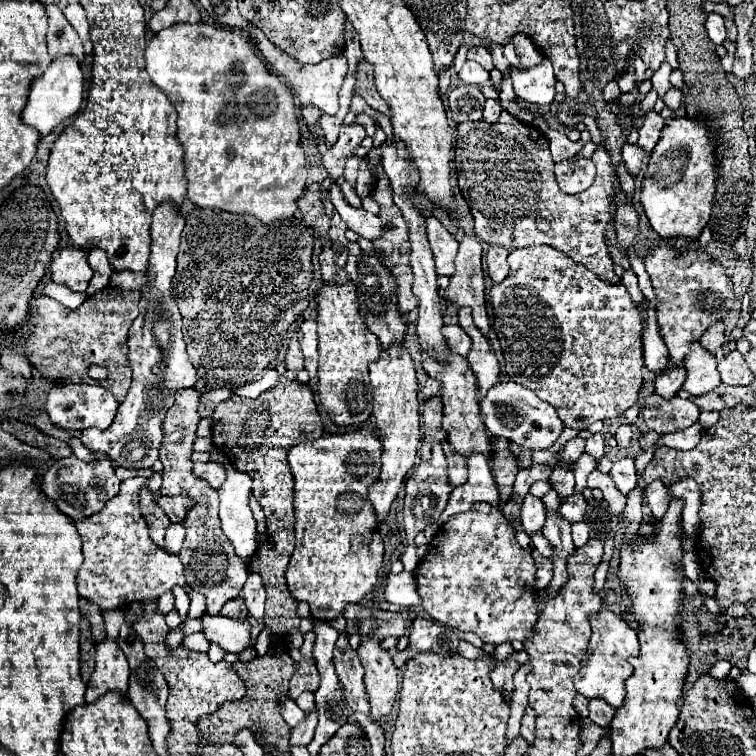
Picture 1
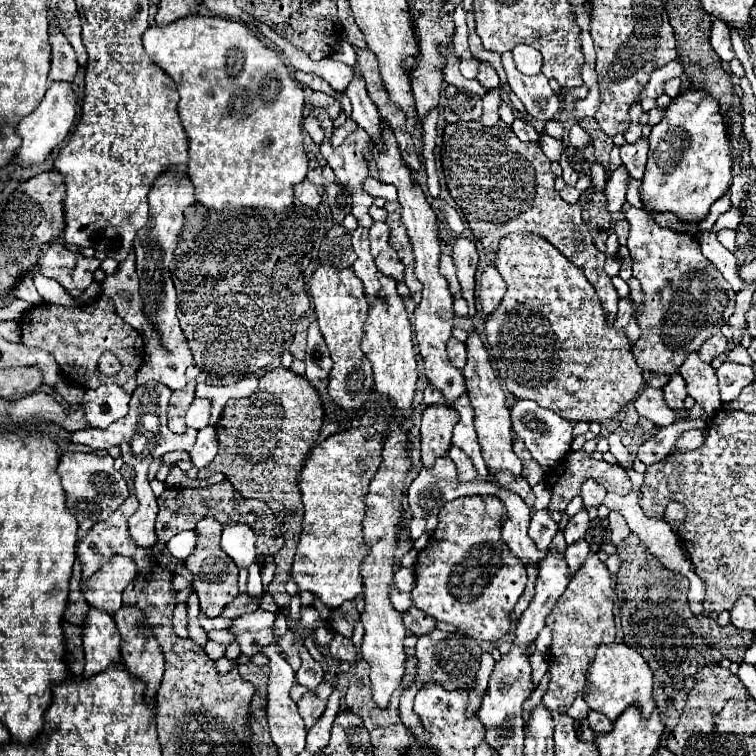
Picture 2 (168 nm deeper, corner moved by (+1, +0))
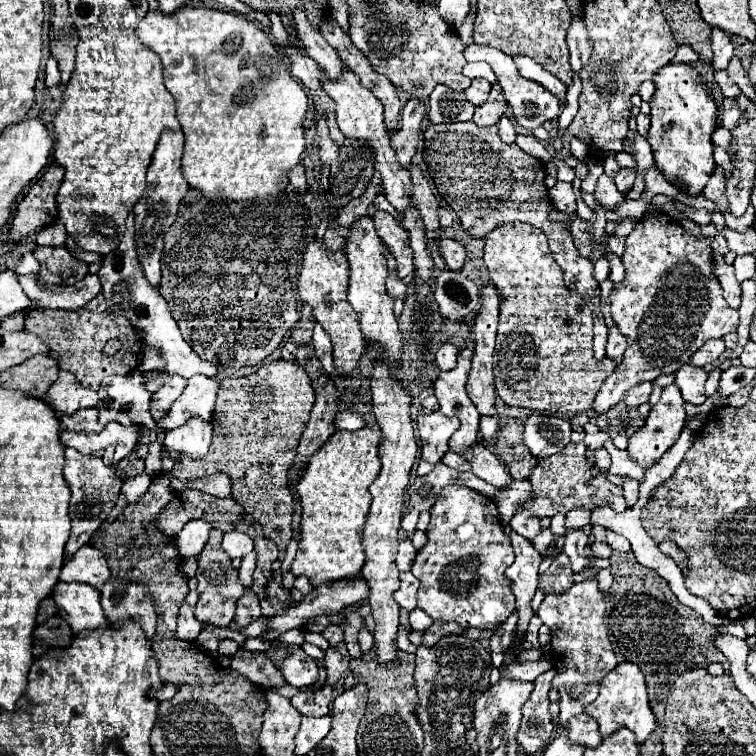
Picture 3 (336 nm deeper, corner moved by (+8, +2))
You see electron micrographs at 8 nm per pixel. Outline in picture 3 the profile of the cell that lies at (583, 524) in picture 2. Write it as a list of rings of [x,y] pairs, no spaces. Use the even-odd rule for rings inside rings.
[[[570,531],[564,535],[566,537],[566,545],[564,545],[564,553],[570,557],[572,563],[572,571],[574,573],[582,573],[586,569],[592,567],[592,563],[586,557],[586,545],[588,545],[588,537],[584,531]]]

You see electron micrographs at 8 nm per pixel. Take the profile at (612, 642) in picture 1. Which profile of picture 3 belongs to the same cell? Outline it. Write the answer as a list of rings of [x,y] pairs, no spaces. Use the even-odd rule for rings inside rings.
[[[620,663],[614,671],[610,671],[610,675],[606,675],[602,679],[600,695],[596,697],[594,703],[584,707],[584,713],[588,713],[590,717],[594,717],[598,721],[602,737],[612,735],[620,727],[626,727],[636,735],[636,743],[644,743],[656,727],[656,717],[648,705],[644,675],[642,675],[640,667],[636,667],[632,663]]]

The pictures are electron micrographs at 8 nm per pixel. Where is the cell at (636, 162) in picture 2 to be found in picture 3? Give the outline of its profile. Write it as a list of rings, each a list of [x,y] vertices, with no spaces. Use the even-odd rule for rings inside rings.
[[[622,169],[618,171],[618,175],[614,177],[614,183],[616,183],[616,189],[620,193],[628,193],[634,185],[634,179],[636,179],[636,173],[632,169]]]

